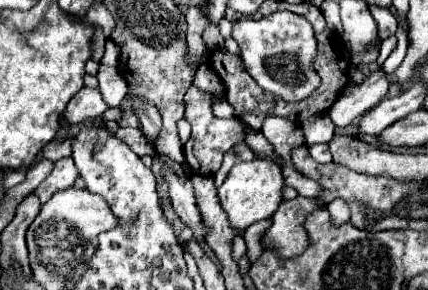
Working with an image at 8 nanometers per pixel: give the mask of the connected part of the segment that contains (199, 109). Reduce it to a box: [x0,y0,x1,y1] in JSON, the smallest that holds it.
[184,87,244,175]

